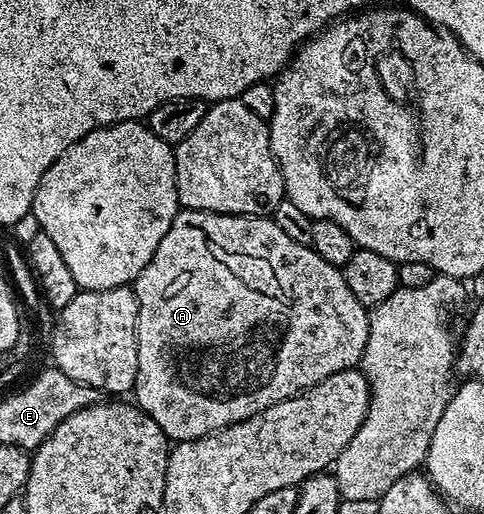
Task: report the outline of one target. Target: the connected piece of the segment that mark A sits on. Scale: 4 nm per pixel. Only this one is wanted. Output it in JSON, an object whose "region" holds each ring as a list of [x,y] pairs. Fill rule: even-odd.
{"region":[[[180,210],[173,218],[169,230],[160,236],[153,258],[144,263],[141,274],[133,281],[133,287],[139,303],[139,317],[135,323],[137,378],[133,400],[175,442],[196,440],[211,432],[228,428],[231,424],[248,420],[253,414],[277,402],[288,400],[290,396],[297,396],[300,392],[317,386],[317,382],[329,378],[329,374],[356,367],[363,359],[365,342],[369,338],[371,318],[368,309],[357,302],[357,298],[353,298],[353,290],[349,290],[342,271],[325,262],[325,258],[321,258],[321,254],[317,254],[310,246],[293,242],[293,238],[283,233],[274,219],[266,216],[226,216],[220,212]]]}

